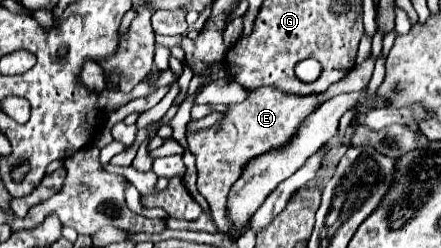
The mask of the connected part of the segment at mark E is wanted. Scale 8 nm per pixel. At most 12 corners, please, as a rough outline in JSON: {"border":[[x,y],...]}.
{"border":[[373,58],[319,96],[271,86],[187,134],[197,190],[225,220],[241,166],[283,146],[319,100],[364,89]]}

